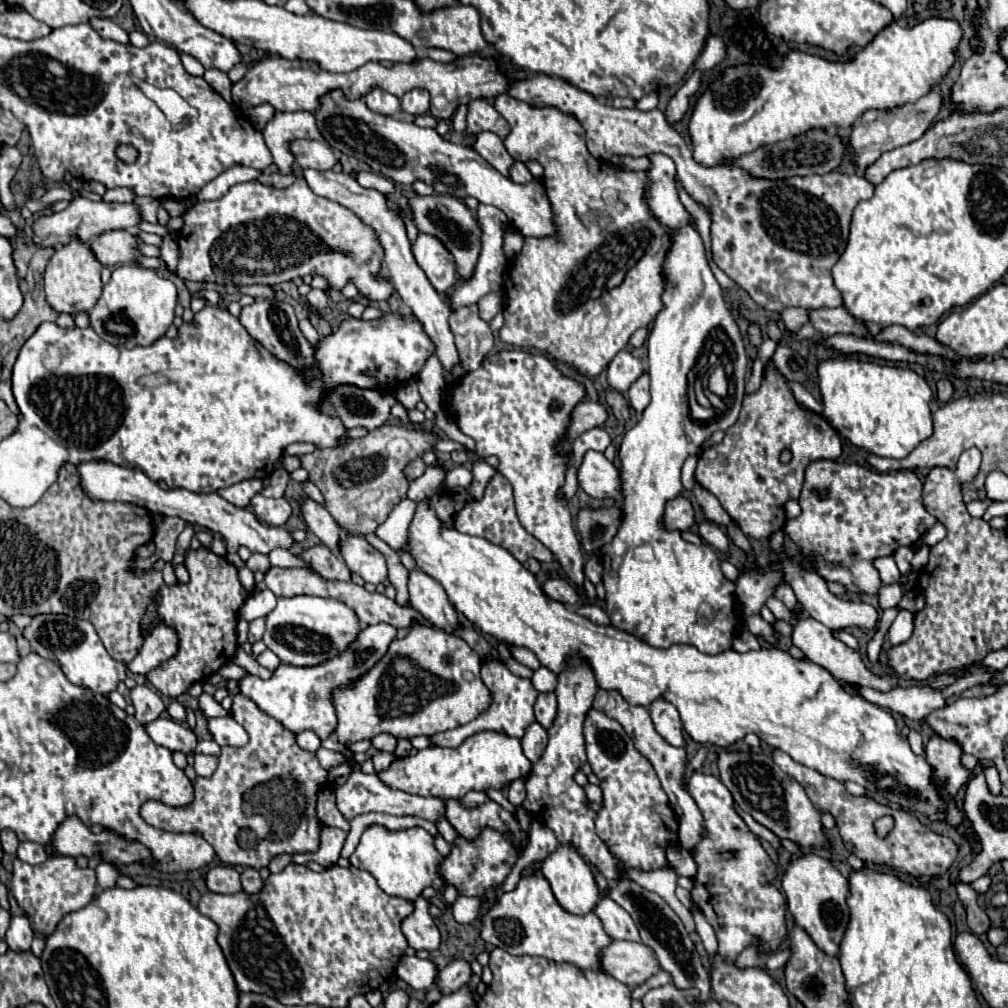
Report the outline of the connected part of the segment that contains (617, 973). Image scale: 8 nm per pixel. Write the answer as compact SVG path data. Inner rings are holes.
M613 940L605 950L601 950L601 970L633 988L643 984L661 968L653 950L643 942Z

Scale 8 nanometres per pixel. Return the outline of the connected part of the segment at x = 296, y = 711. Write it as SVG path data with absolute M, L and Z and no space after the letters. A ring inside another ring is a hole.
M385 622L365 626L361 634L357 634L357 642L345 650L345 654L337 654L337 658L329 658L329 662L321 662L321 666L289 666L281 662L269 680L261 680L259 676L249 674L249 684L239 682L239 692L253 700L265 714L281 722L289 732L301 734L301 730L313 730L321 740L325 740L337 728L337 716L333 706L333 690L341 686L351 686L359 678L363 678L387 652L391 640L397 636L397 628Z

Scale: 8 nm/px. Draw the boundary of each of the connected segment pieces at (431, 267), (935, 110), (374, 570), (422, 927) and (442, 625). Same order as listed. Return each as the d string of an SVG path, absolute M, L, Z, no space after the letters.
M419 232L417 240L413 242L413 254L439 294L445 294L457 282L455 258L439 238Z
M931 90L927 96L919 98L915 104L905 104L905 106L893 108L893 110L867 110L853 124L853 132L849 136L849 148L853 150L851 162L859 168L867 168L883 152L921 138L925 134L925 130L931 126L931 120L939 114L941 106L943 106L943 96L937 90Z
M341 534L339 556L347 564L347 568L361 576L367 584L381 584L387 578L387 564L379 550L375 550L363 536L357 534Z
M419 896L413 902L413 914L401 922L401 932L405 934L409 946L415 950L427 950L433 952L439 948L439 930L429 914L429 902Z
M411 570L409 596L411 596L409 600L411 608L415 608L435 628L447 634L455 634L457 628L461 626L459 614L447 600L445 590L425 572Z

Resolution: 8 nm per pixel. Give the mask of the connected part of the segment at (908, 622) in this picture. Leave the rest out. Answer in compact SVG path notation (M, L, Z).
M899 610L895 622L889 628L891 644L901 644L901 642L909 640L911 632L913 632L913 614L909 610Z

